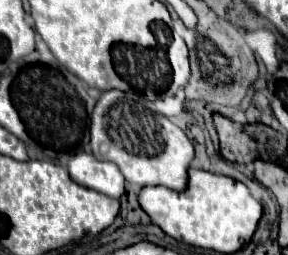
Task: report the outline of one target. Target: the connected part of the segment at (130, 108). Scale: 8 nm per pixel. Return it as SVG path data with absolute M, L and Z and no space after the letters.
M105 91L101 93L91 115L91 149L99 161L111 161L119 167L125 181L135 187L163 185L175 191L185 191L187 169L195 157L195 147L189 137L171 123L165 115L145 107L137 93Z

